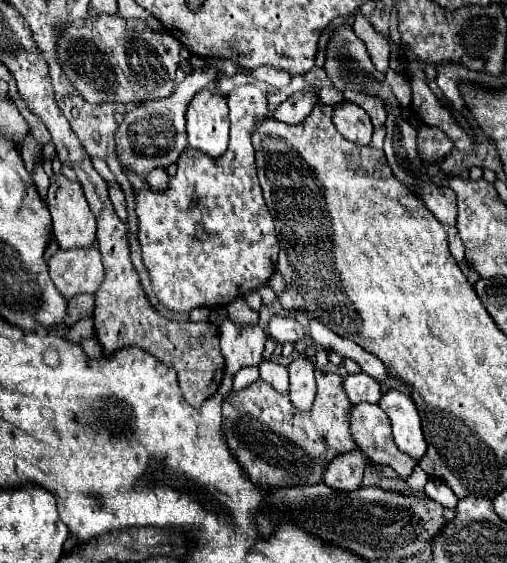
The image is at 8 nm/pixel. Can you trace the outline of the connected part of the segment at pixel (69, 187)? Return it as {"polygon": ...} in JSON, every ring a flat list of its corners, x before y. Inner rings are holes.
{"polygon":[[55,176,55,180,49,186,49,196,47,196,47,204,49,204,49,212,51,212,51,220,55,224,53,236,57,240,59,250,71,250,71,248,91,248,95,246,97,240,97,220,83,196,81,184,77,182,69,182,65,176]]}

